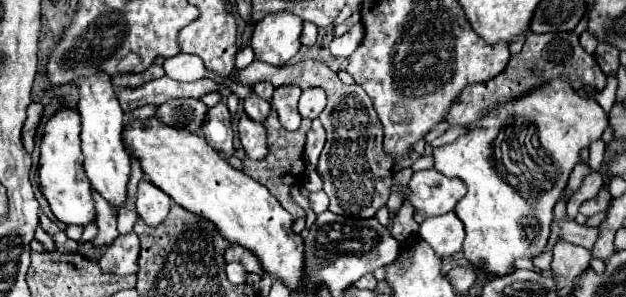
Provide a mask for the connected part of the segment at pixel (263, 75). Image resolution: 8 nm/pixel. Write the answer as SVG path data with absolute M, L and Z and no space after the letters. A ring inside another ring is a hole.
M254 61L244 69L238 69L234 77L226 79L234 81L246 87L254 87L256 83L268 81L274 87L280 85L298 85L302 89L308 89L312 85L320 85L330 103L330 117L320 117L328 141L320 153L318 161L318 175L324 181L324 191L330 197L330 211L338 215L348 217L374 217L376 211L386 205L392 189L392 157L388 157L382 151L382 123L372 107L372 99L368 93L362 91L360 85L344 85L336 71L332 71L322 61L300 61L296 65L284 65L284 67L272 67L262 61Z

